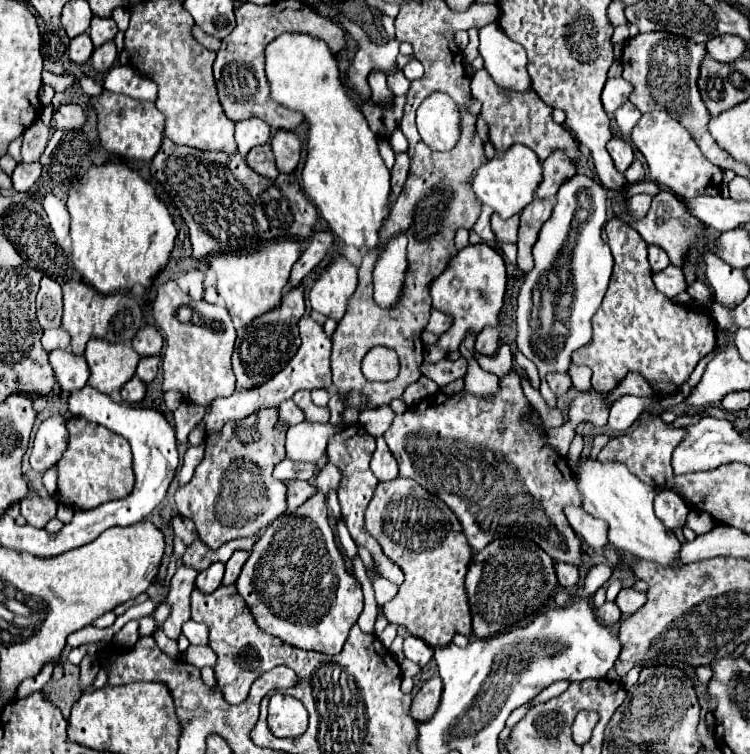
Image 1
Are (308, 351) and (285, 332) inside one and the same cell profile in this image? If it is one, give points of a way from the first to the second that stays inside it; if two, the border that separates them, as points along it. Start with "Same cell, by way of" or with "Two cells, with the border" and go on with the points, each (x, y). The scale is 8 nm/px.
Two cells, with the border (263, 385), (281, 372), (291, 361), (294, 353), (297, 353), (300, 346), (298, 323), (305, 315)

